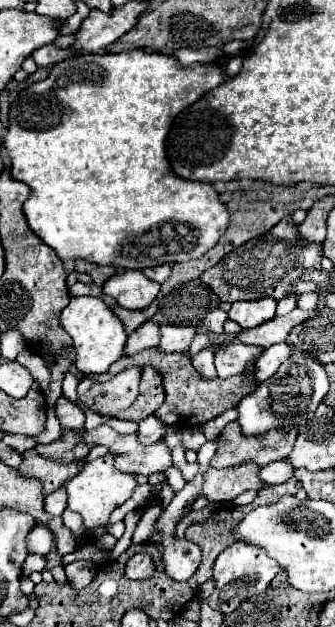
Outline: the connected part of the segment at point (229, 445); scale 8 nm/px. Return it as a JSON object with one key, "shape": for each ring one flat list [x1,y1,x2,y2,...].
{"shape":[[231,421,217,439,217,453,211,459,211,467,233,467,245,461,255,461,257,465,281,461,291,453,295,437,287,429,271,429,267,437,243,437,239,423]]}

